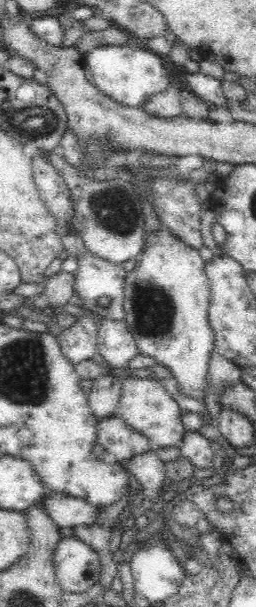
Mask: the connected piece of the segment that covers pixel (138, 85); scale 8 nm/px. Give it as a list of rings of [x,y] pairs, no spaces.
[[[139,43],[99,46],[83,54],[83,68],[90,70],[92,83],[114,102],[132,108],[142,108],[144,101],[172,86],[163,65],[163,57]]]

